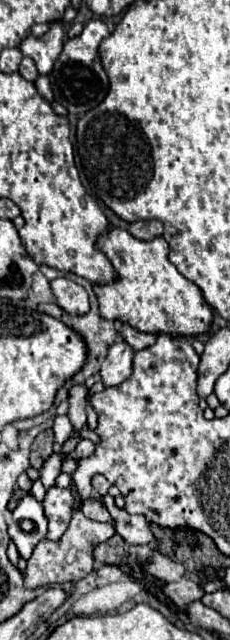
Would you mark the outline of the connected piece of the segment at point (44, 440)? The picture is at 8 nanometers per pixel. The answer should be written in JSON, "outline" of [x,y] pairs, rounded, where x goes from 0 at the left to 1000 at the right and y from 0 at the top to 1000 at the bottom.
{"outline":[[[196,670],[187,677],[161,680],[161,686],[135,695],[135,730],[178,733],[187,723],[222,714],[230,708],[230,670]]]}

